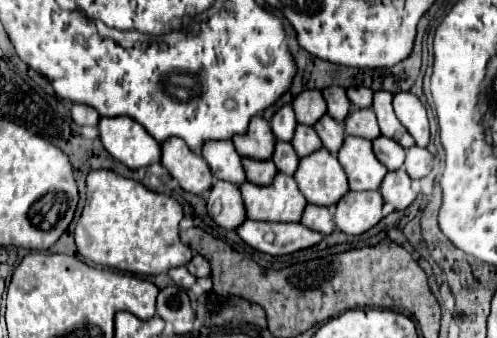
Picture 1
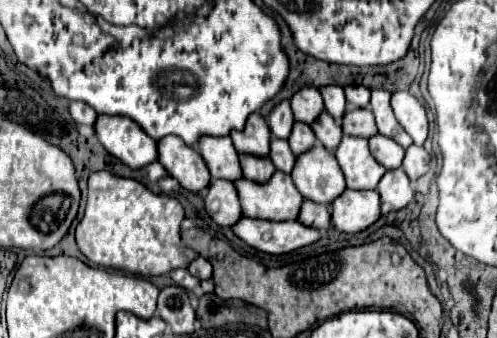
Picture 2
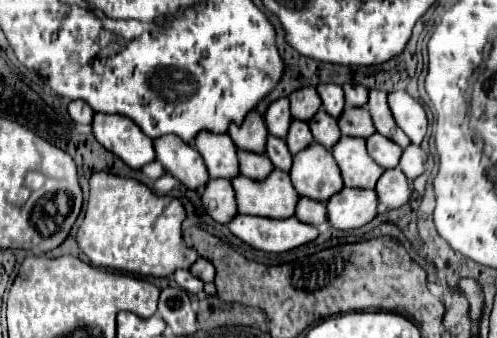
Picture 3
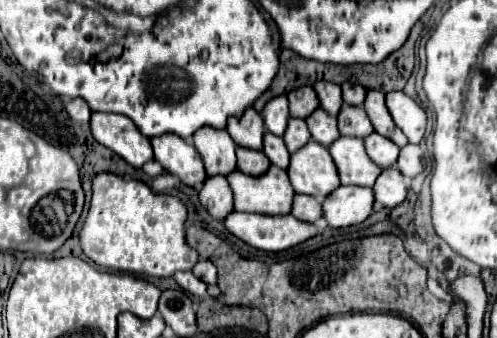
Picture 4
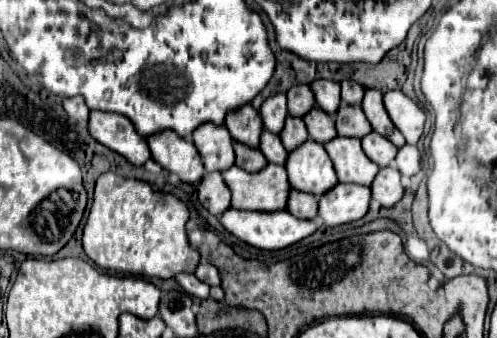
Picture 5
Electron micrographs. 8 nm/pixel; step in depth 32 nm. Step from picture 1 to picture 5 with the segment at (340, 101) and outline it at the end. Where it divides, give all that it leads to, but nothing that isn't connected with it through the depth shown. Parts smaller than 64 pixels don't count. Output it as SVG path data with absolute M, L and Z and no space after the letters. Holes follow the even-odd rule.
M314 80L310 88L312 92L316 92L318 106L328 114L336 114L340 106L340 84L330 82L330 80Z

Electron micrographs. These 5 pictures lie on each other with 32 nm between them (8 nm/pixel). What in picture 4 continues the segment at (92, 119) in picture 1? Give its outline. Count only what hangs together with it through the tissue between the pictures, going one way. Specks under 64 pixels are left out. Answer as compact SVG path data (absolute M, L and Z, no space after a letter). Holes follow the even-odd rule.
M80 98L70 100L70 102L66 104L66 110L68 110L70 118L76 120L76 122L82 122L82 124L88 124L88 122L90 122L92 110L90 110L90 106L88 106L84 100L80 100Z

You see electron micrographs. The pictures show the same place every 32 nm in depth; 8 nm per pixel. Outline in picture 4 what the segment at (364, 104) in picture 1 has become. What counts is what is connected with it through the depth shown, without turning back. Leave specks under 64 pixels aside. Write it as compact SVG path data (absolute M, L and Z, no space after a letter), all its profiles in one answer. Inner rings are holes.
M344 82L342 84L342 96L344 96L344 102L348 106L362 106L364 100L366 100L366 88L360 86L360 84Z

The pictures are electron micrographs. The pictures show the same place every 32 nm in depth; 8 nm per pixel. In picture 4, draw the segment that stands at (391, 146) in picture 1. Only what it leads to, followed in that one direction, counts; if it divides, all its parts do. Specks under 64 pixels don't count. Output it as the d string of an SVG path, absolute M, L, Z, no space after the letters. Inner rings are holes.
M378 132L366 136L366 138L364 138L364 146L366 146L368 156L370 156L380 168L390 168L390 166L394 166L396 160L398 160L398 154L400 154L400 148L398 148L392 140L380 136Z

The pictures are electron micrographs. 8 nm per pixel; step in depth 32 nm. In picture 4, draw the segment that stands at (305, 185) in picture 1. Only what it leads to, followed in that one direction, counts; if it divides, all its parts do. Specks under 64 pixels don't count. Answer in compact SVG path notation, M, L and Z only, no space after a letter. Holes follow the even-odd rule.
M308 142L300 152L292 154L288 176L298 194L326 198L340 186L340 176L328 148Z

